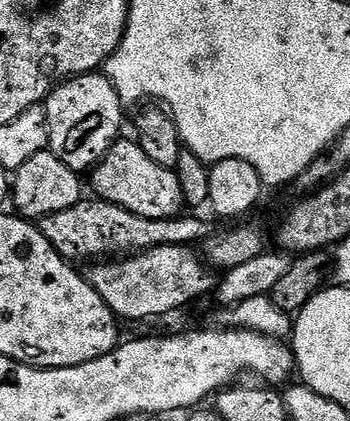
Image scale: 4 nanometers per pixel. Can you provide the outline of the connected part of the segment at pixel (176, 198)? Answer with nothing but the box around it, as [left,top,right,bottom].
[93,139,185,219]

